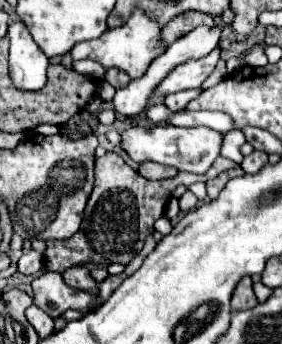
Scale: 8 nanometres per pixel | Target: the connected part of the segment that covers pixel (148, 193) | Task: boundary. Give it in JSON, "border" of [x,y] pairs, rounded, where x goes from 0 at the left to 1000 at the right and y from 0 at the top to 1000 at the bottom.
{"border":[[[376,442],[362,459],[340,459],[333,483],[333,552],[312,576],[298,640],[284,669],[241,698],[170,698],[163,727],[163,779],[191,791],[227,791],[234,779],[284,773],[284,767],[333,767],[333,773],[383,773],[397,762],[454,767],[511,715],[532,674],[546,674],[546,645],[582,622],[589,587],[610,570],[610,552],[631,535],[688,535],[688,529],[738,529],[766,517],[780,500],[837,488],[844,477],[809,459],[773,459],[730,506],[667,506],[638,500],[624,517],[603,523],[525,523],[475,500],[418,448]]]}

